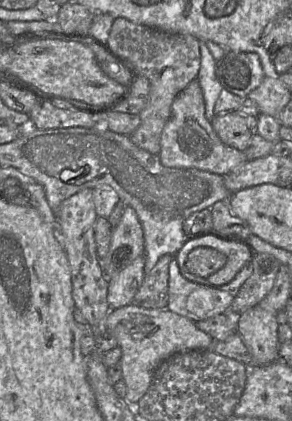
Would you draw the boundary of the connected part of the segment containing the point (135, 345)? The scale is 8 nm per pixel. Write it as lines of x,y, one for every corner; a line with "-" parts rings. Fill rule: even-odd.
135,304
110,310
104,326
112,331
122,350
120,365
126,384
124,398
131,405
135,405
145,395
154,372
164,360
176,353
212,349
215,342
187,317
168,309
146,309

